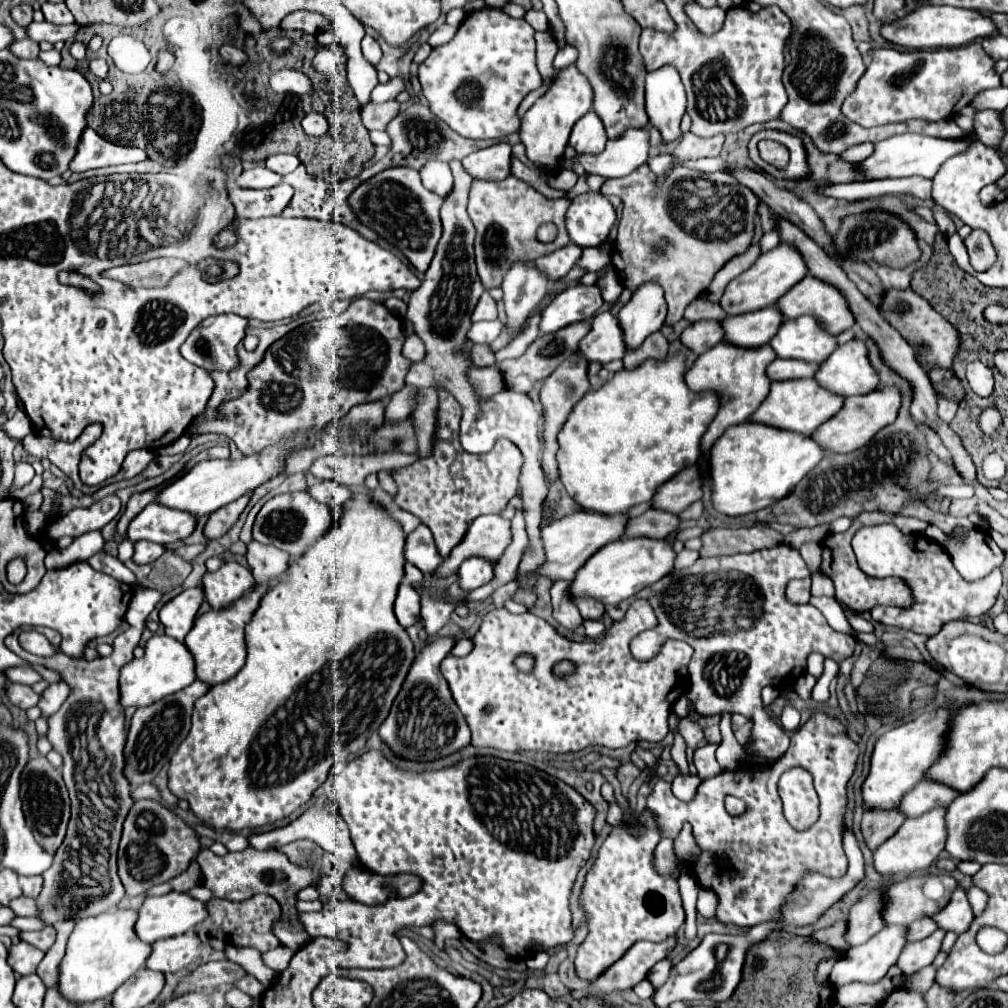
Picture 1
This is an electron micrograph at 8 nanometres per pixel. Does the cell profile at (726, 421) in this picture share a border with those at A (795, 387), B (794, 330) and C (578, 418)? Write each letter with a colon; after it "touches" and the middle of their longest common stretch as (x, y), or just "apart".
A: touches (758, 407)
B: touches (773, 350)
C: touches (701, 392)

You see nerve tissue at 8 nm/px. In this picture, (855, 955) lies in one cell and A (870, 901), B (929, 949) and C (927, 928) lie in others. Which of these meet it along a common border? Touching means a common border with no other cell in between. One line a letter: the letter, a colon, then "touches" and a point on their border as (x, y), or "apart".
A: touches (868, 939)
B: touches (900, 953)
C: touches (904, 935)

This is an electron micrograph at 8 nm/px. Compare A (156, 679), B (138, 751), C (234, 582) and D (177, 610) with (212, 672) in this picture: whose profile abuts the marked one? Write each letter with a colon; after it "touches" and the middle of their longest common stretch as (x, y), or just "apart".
A: touches (191, 657)
B: touches (202, 682)
C: touches (236, 601)
D: touches (191, 628)

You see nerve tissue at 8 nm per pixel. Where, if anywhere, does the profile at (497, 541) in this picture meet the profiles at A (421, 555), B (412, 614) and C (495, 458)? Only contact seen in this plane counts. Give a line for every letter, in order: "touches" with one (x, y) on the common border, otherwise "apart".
A: touches (437, 566)
B: apart
C: touches (467, 530)

